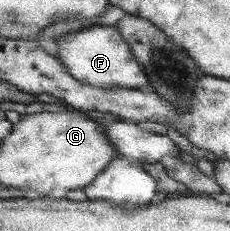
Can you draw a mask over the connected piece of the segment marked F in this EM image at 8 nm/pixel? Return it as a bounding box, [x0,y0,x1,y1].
[56,26,149,89]

